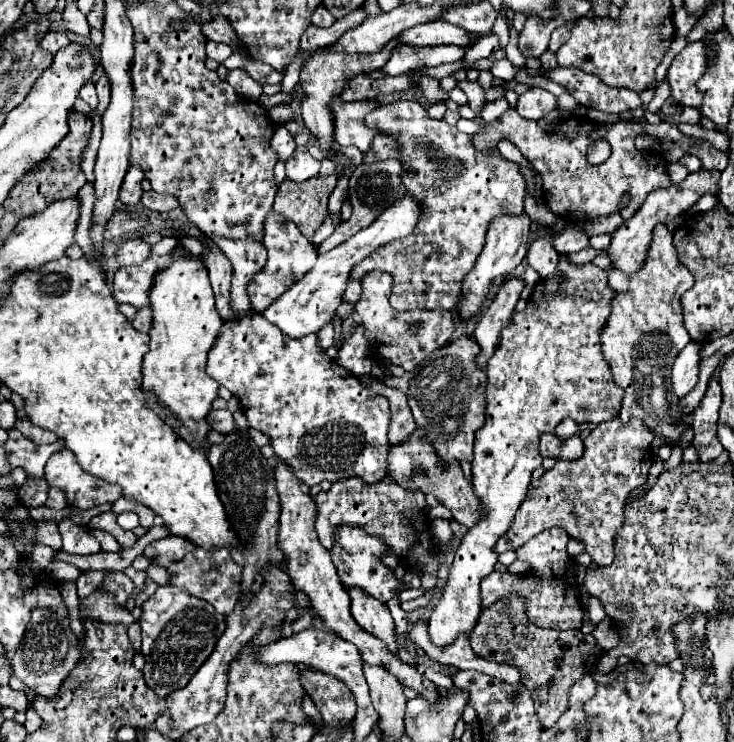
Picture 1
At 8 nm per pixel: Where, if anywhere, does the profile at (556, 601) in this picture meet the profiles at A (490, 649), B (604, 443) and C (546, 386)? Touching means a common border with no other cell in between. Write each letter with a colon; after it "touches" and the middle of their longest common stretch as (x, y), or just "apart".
A: touches (527, 614)
B: touches (554, 527)
C: touches (480, 588)

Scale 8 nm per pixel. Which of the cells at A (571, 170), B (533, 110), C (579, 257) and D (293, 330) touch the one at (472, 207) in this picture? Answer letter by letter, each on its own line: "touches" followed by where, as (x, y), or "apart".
A: touches (478, 150)
B: apart
C: apart
D: touches (398, 239)

